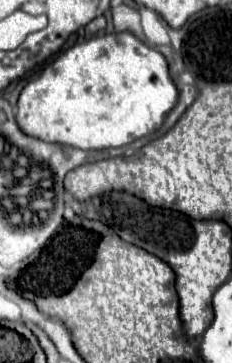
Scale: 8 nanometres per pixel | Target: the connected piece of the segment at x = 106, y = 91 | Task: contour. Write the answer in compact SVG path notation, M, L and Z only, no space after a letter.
M111 33L73 45L53 59L43 73L25 85L17 103L19 127L37 139L77 149L111 149L129 145L161 129L167 113L177 105L179 89L169 73L167 59L133 33Z

